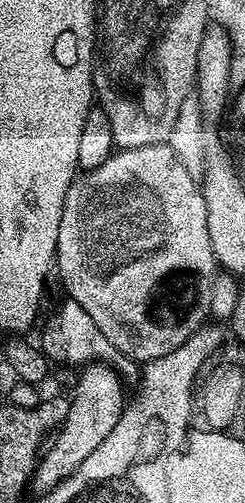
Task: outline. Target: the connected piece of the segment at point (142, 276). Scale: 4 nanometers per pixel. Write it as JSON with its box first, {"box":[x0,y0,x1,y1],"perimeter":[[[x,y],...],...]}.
{"box":[55,143,219,365],"perimeter":[[[168,143],[159,145],[143,145],[142,147],[126,147],[109,156],[103,165],[78,174],[72,185],[67,189],[67,197],[63,201],[63,217],[59,221],[59,241],[57,242],[57,258],[55,260],[55,275],[61,278],[65,286],[64,294],[70,299],[79,301],[87,314],[93,318],[95,325],[103,332],[103,337],[115,345],[118,356],[132,359],[138,365],[144,365],[159,357],[167,357],[179,345],[183,345],[201,327],[206,326],[210,318],[211,285],[219,274],[217,258],[211,249],[211,233],[207,233],[207,205],[204,190],[198,180],[187,173],[187,165],[175,157]]]}

